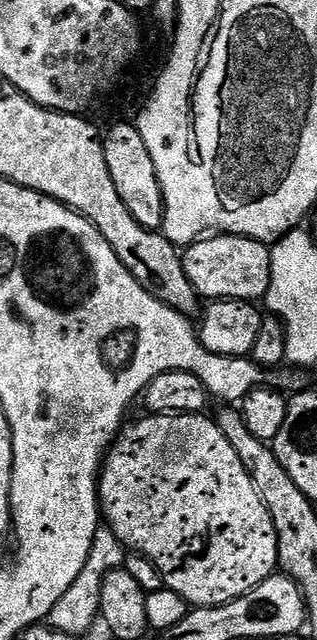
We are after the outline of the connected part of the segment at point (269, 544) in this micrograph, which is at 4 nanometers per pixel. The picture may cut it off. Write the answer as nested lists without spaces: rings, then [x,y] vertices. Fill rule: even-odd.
[[[148,413],[145,416],[145,419],[140,419],[137,423],[129,422],[117,434],[115,443],[109,447],[108,453],[104,457],[98,484],[98,500],[100,513],[107,530],[114,532],[118,541],[123,543],[129,552],[151,559],[156,568],[164,574],[165,588],[181,595],[192,607],[217,607],[250,593],[250,589],[254,589],[262,581],[266,581],[266,577],[270,577],[277,570],[280,561],[278,533],[274,529],[274,521],[270,517],[262,497],[254,489],[251,477],[246,473],[242,461],[238,461],[238,453],[234,453],[234,445],[230,445],[230,441],[226,441],[226,437],[222,437],[222,429],[218,429],[215,418],[208,416],[207,419],[207,414],[204,413],[194,415]]]

